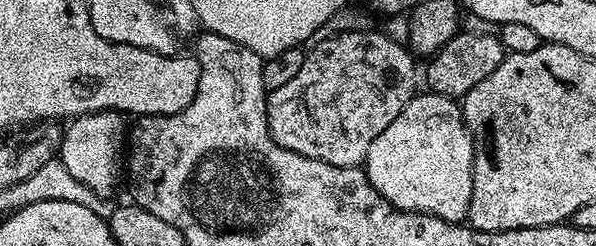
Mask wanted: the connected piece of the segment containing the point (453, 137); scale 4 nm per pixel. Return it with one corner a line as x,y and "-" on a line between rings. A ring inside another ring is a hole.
420,91
402,107
398,119
370,143
366,172
378,195
385,197
395,209
403,209
405,213
429,213
443,221
460,223
467,218
470,207
475,158
476,147
464,125
461,106
453,98

